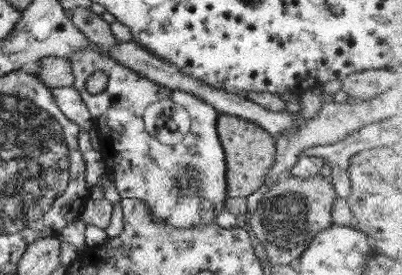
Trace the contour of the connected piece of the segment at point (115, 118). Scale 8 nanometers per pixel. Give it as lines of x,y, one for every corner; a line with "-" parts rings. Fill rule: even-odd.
88,47
74,49
67,59
74,77
72,86
78,91
81,101
88,109
92,123
95,123
100,149
98,152
105,166
105,174
113,182
119,197
139,199
145,207
148,207
152,219
164,221
167,225
175,228
193,228
193,225
213,222
217,213
224,209
223,201
227,198
226,163
216,132
216,116
219,113
198,97
188,94
186,91
170,90
168,87
153,83
150,79
141,77
109,56
101,55
95,49
88,49
-
99,71
107,75
103,93
89,94
85,90
85,79
91,73
-
169,96
175,97
175,100
191,117
191,131
189,131
191,137
175,147
151,143
153,137
145,131
142,118
145,105

